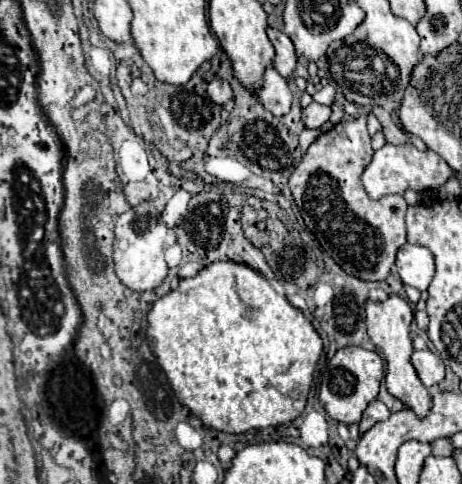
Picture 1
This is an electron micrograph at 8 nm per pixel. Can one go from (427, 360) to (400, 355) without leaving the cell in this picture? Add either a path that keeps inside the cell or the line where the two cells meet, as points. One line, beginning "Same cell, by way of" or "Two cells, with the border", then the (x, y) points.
Two cells, with the border (414, 350), (411, 363), (415, 367), (415, 371), (423, 385), (428, 388)

